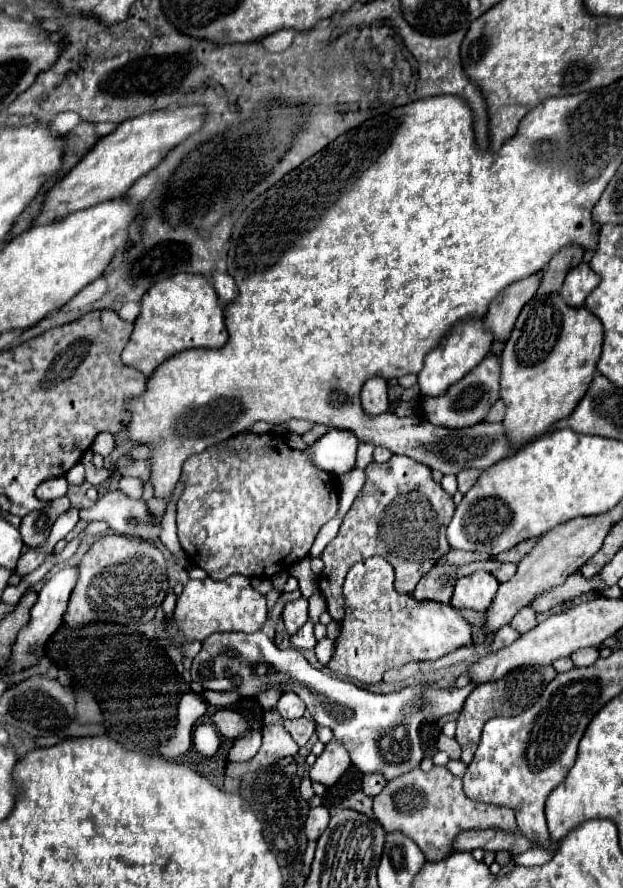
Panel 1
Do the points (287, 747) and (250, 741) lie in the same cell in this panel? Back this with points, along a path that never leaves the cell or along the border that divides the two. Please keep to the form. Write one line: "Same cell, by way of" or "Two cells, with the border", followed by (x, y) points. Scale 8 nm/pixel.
Two cells, with the border (228, 761), (244, 762), (249, 761), (250, 759), (252, 759), (252, 757), (255, 757), (258, 754), (258, 751), (260, 750), (262, 744), (262, 730)

